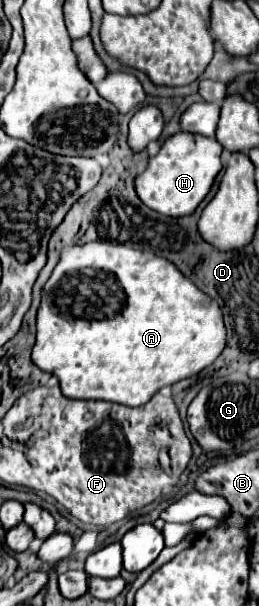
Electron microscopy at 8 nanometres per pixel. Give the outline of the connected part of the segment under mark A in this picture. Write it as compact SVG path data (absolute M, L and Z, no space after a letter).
M96 241L80 247L68 247L60 255L58 265L54 267L50 279L46 281L42 289L42 303L38 309L38 319L36 319L36 343L32 349L32 361L42 369L60 379L62 393L70 399L102 399L102 401L112 401L112 403L122 403L128 407L142 407L146 405L154 393L158 393L164 385L174 385L176 381L188 379L202 369L210 367L226 347L226 327L224 327L224 315L222 315L222 305L218 305L210 295L200 291L190 279L186 279L174 263L170 263L164 257L158 257L148 251L134 249L132 245L124 245L114 241Z

